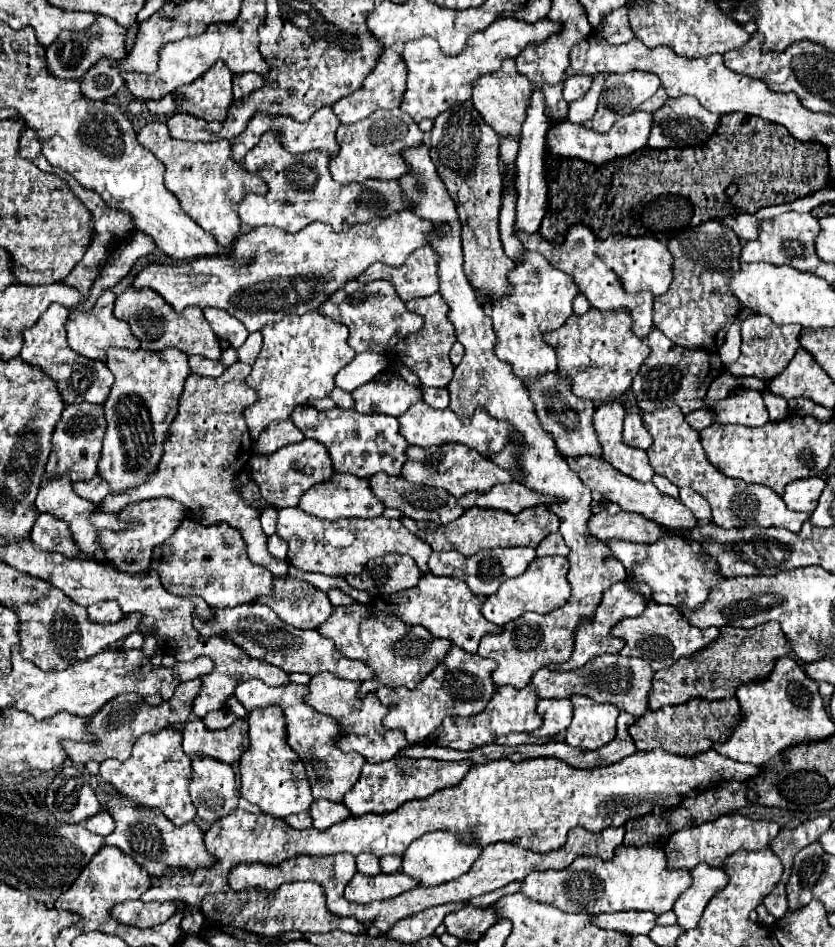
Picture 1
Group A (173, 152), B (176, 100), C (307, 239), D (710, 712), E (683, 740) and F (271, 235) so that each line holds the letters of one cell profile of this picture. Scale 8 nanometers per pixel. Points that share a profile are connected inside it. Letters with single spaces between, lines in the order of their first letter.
A
B
C F
D E

